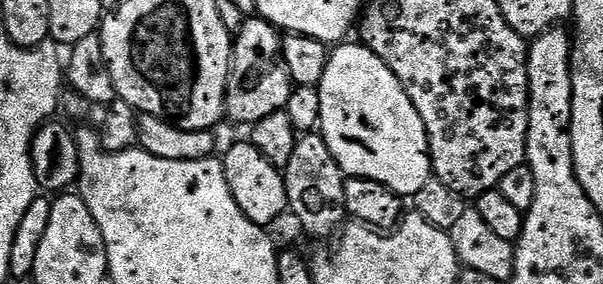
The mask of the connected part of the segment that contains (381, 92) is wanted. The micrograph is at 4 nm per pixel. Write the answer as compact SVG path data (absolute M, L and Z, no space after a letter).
M359 41L348 42L341 42L331 48L326 73L322 73L319 86L322 111L318 134L326 141L326 145L330 145L330 153L334 153L334 161L338 161L345 176L378 181L401 197L416 196L428 179L433 178L426 125L422 125L418 109L414 109L406 89L402 89L398 77L390 73L382 57L378 57Z

